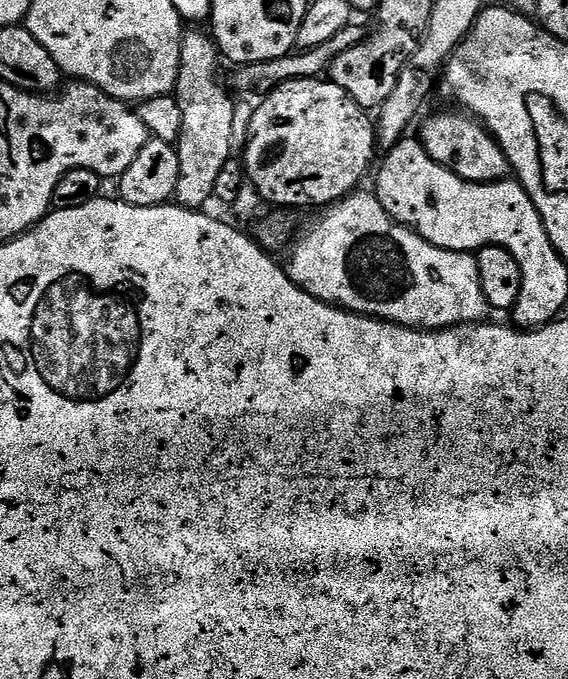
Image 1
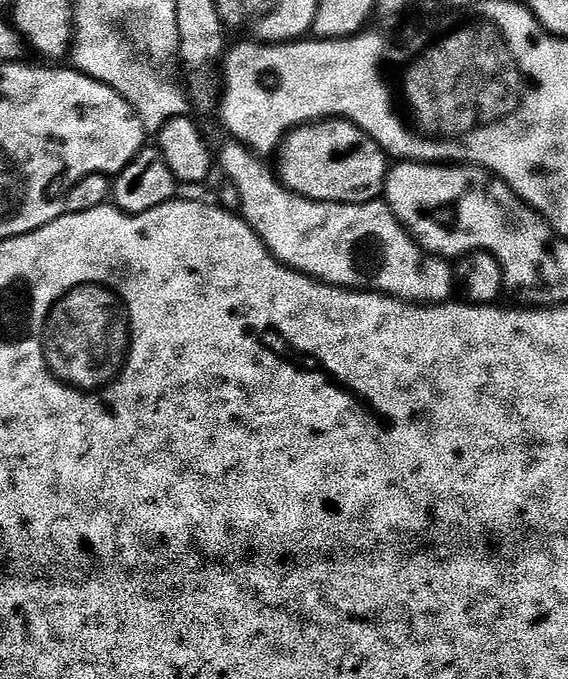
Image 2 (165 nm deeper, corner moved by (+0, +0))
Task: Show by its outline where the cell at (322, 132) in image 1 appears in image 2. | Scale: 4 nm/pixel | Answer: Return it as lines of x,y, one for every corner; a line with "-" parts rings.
318,120
315,124
304,124
296,128
280,143
275,160
275,175
288,191
302,198
321,200
331,204
369,204
371,200
381,199
384,196
390,171
388,153
380,147
378,142
374,142
374,138
370,138
370,134
366,134
349,120

